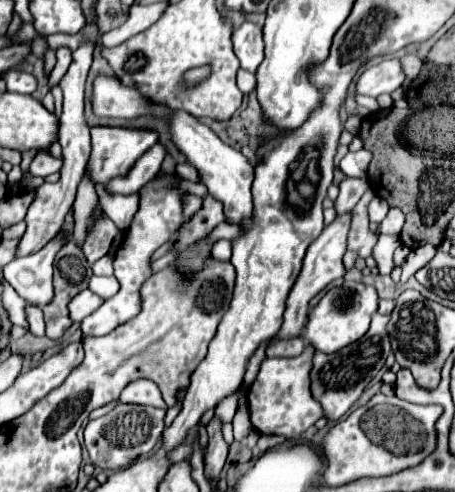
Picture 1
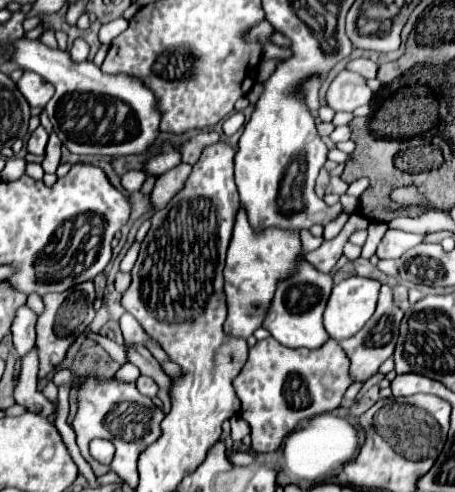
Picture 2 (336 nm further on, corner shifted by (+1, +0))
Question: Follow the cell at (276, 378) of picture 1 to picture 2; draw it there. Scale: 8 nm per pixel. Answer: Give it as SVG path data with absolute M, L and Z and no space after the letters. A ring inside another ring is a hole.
M267 337L249 349L247 363L233 385L241 399L241 417L251 427L253 451L269 453L275 451L301 421L339 407L343 393L351 385L349 359L333 339L325 341L319 349L289 349L273 337Z

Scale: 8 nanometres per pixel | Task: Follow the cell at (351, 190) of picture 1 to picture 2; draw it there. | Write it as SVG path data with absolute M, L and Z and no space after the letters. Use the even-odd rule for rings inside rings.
M343 211L335 221L331 221L329 225L325 225L325 233L323 233L323 237L325 237L325 239L333 239L333 237L341 231L343 223L347 221L347 217L349 217L349 213L347 213L347 211Z

